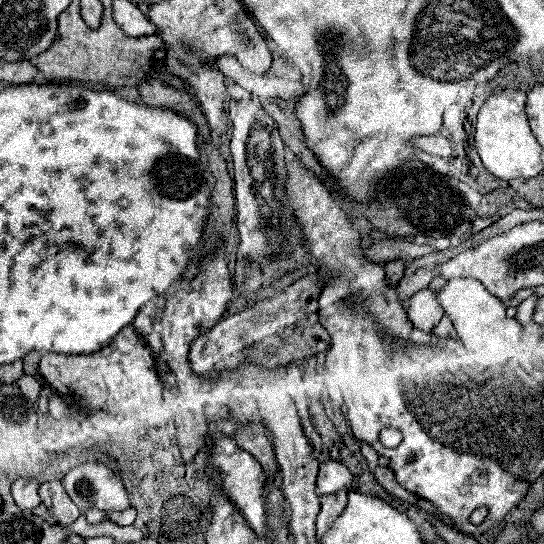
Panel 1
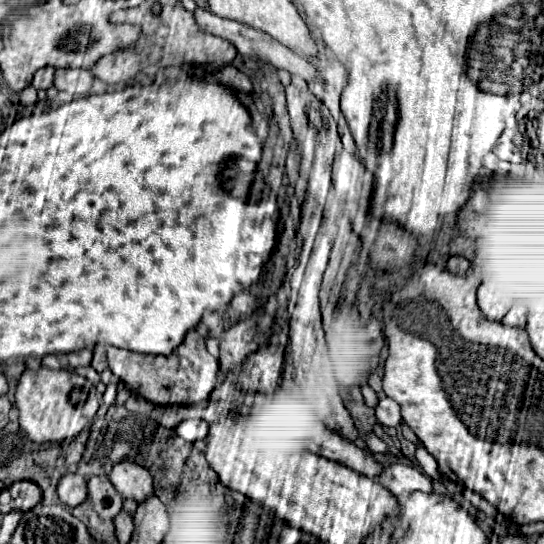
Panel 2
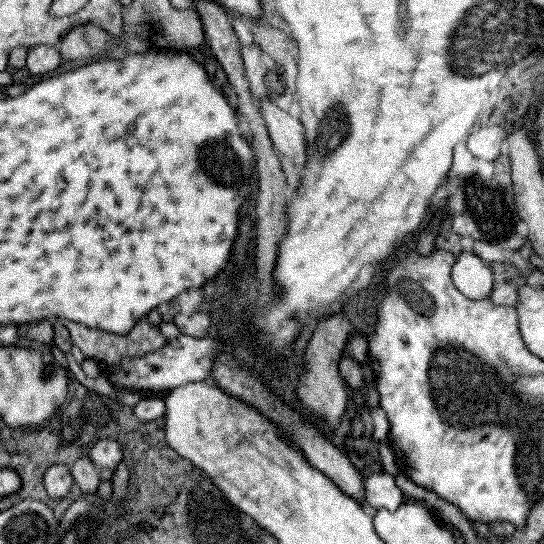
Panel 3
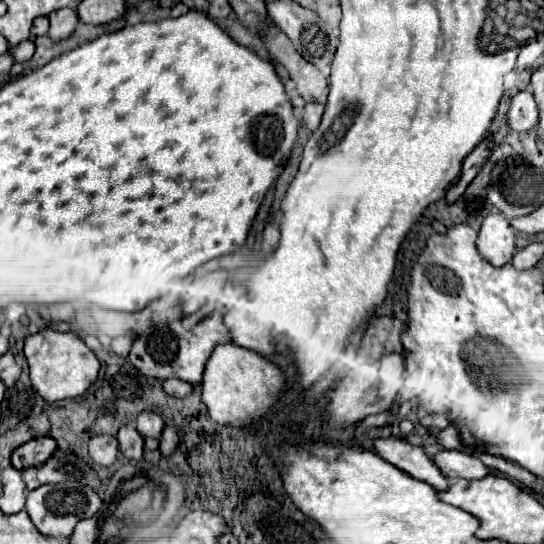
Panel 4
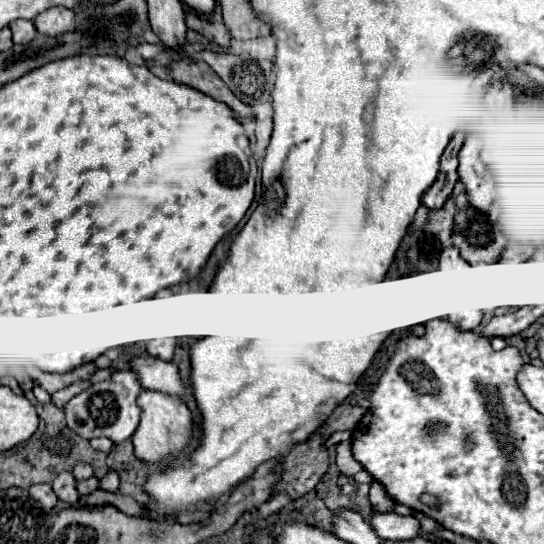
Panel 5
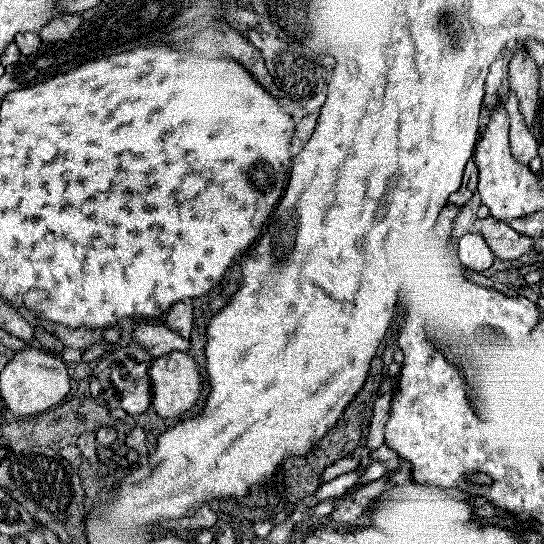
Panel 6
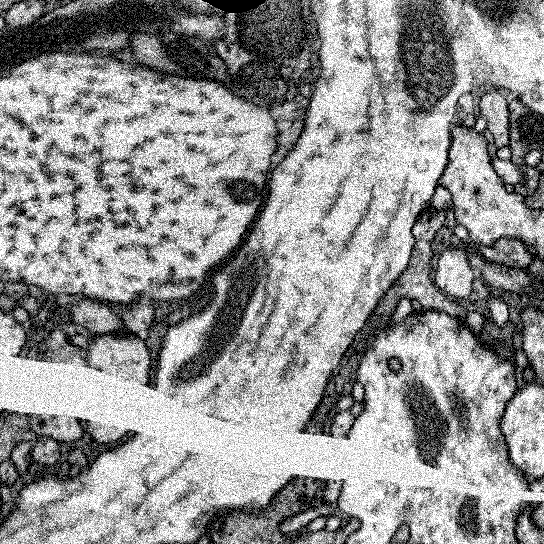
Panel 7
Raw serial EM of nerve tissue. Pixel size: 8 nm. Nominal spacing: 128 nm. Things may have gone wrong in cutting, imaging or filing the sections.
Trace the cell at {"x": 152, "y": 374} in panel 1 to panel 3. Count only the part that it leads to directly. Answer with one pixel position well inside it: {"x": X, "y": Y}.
{"x": 107, "y": 348}

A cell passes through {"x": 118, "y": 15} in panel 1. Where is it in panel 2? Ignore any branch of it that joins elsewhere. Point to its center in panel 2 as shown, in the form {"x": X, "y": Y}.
{"x": 251, "y": 43}

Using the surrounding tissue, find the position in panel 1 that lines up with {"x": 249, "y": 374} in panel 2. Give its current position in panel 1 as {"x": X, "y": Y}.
{"x": 187, "y": 365}

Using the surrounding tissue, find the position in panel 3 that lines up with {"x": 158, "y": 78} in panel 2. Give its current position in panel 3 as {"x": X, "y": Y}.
{"x": 128, "y": 60}

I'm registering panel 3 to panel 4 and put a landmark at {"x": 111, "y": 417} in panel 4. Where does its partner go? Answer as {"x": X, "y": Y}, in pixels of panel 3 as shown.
{"x": 74, "y": 439}

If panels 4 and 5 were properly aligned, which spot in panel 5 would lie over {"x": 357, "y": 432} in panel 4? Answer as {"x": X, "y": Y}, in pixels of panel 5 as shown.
{"x": 284, "y": 490}

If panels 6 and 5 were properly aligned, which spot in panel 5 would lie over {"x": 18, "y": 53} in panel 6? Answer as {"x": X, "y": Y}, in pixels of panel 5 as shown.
{"x": 10, "y": 38}

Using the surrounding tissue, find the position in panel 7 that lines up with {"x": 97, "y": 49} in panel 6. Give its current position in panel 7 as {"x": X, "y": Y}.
{"x": 59, "y": 44}

